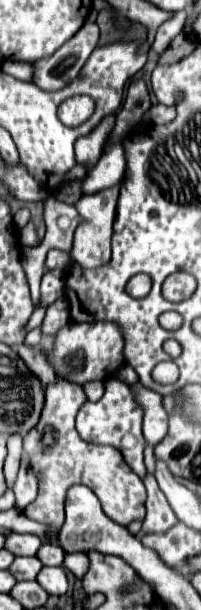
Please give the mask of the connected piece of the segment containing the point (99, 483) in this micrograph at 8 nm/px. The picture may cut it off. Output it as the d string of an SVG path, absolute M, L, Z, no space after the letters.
M55 373L55 381L49 383L47 391L45 391L45 407L43 407L43 413L41 413L41 421L37 423L37 427L33 427L23 437L23 449L25 449L33 469L37 471L37 477L39 477L39 495L31 505L27 505L23 509L23 513L29 519L35 519L43 525L49 523L49 525L61 527L63 525L63 503L65 503L67 489L71 485L87 485L95 495L99 495L99 503L103 507L103 513L109 519L113 519L115 523L127 525L135 519L143 519L145 517L145 487L143 487L143 481L127 467L127 463L123 461L121 451L117 451L115 447L109 447L109 445L87 443L79 437L79 433L75 429L75 415L77 415L77 411L81 409L81 405L85 401L87 401L87 395L85 395L81 385L77 385L69 379L63 379L61 375Z

